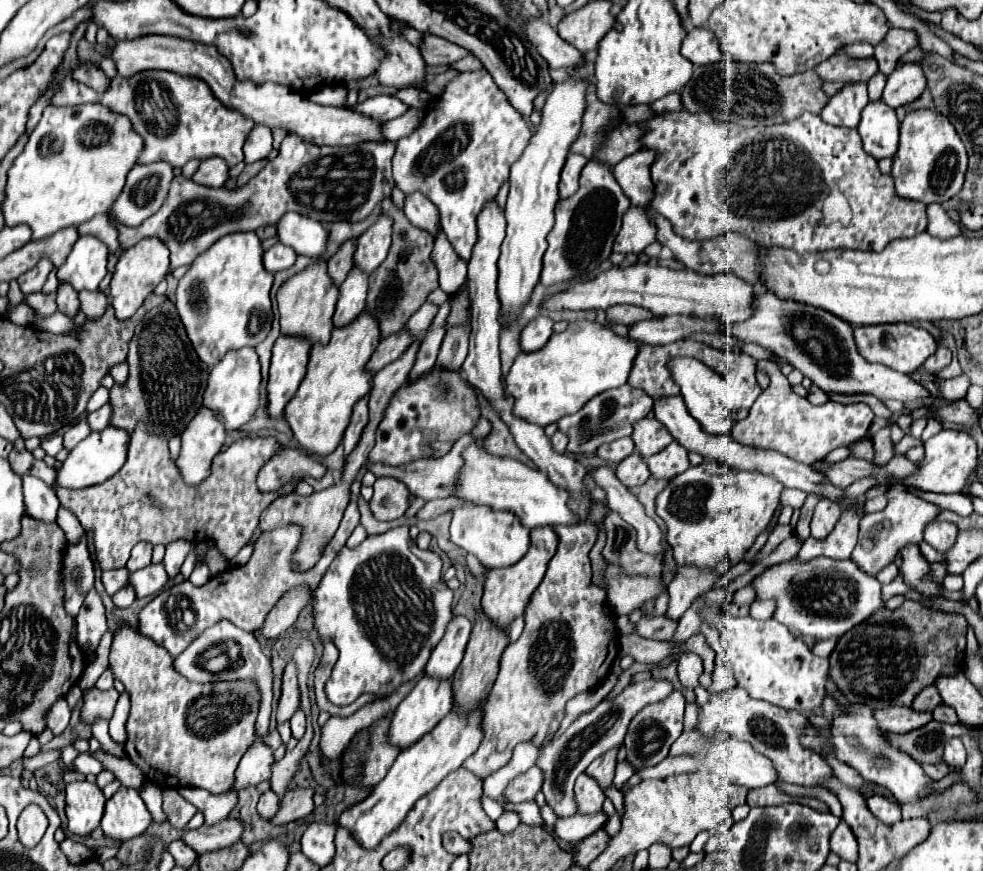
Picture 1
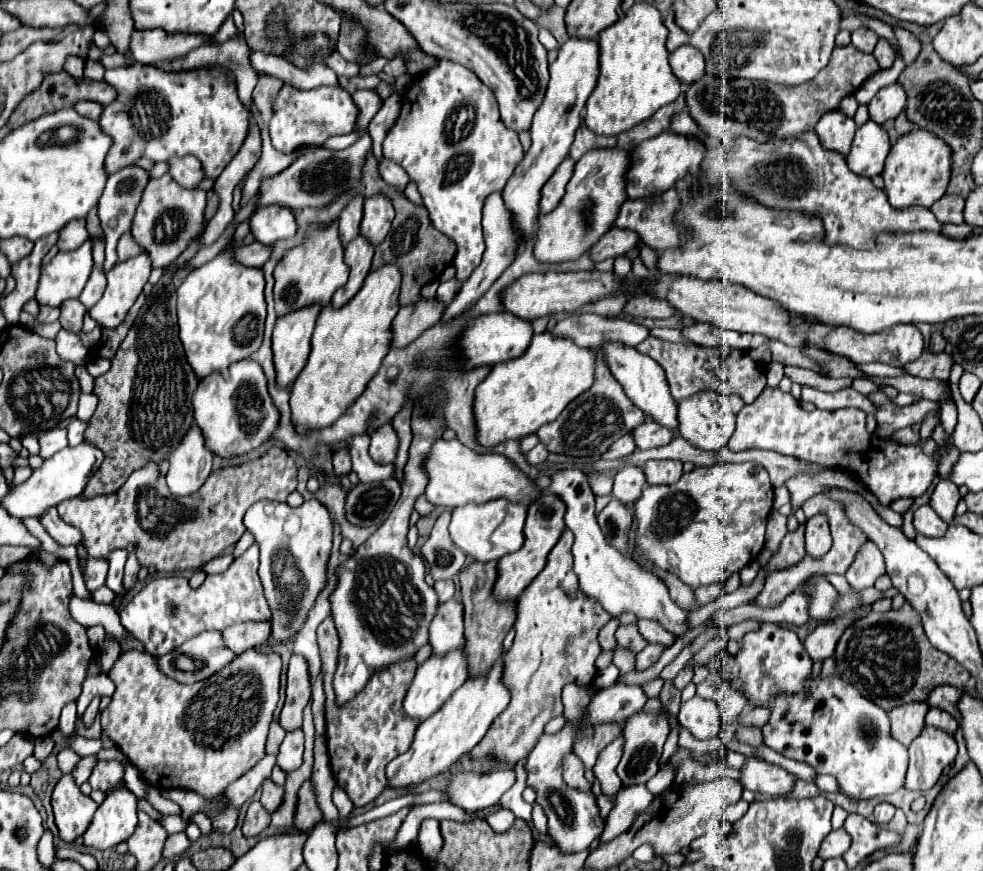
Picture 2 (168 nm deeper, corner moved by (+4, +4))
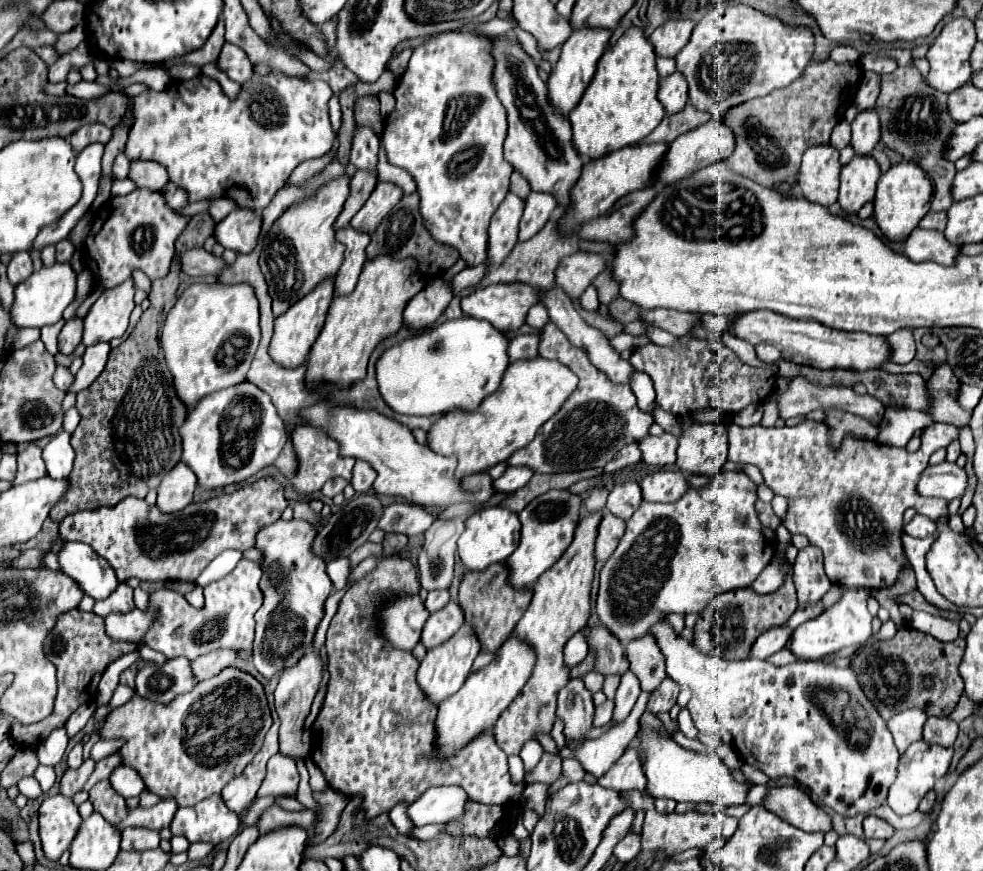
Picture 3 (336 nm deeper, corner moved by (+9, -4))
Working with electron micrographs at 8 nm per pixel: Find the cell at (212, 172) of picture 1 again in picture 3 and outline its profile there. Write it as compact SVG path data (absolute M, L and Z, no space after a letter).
M132 161L128 179L132 179L136 183L136 187L162 191L164 185L168 183L168 173L156 161Z

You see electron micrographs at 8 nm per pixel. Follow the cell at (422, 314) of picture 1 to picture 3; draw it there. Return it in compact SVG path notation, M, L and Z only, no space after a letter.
M480 263L476 267L466 267L464 271L460 271L454 279L452 279L452 289L454 293L466 289L466 287L472 287L472 285L478 285L480 279L488 273L488 263Z

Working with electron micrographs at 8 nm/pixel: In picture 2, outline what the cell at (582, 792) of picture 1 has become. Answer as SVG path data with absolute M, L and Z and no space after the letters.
M569 755L563 763L563 779L573 789L585 789L591 791L591 783L585 779L585 767L577 759L577 755Z

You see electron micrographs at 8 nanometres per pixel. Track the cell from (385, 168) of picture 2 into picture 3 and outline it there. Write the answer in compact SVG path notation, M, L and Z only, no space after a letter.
M356 125L350 149L350 165L354 169L376 169L378 165L378 137L372 129Z

